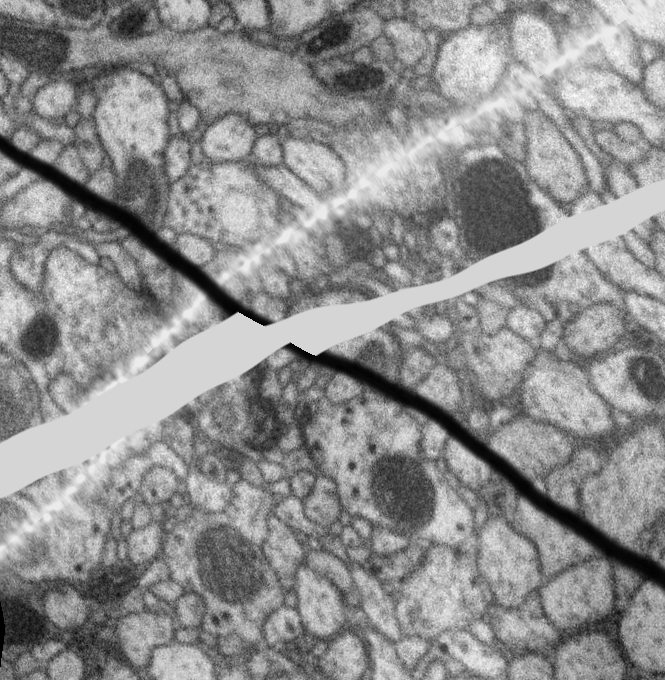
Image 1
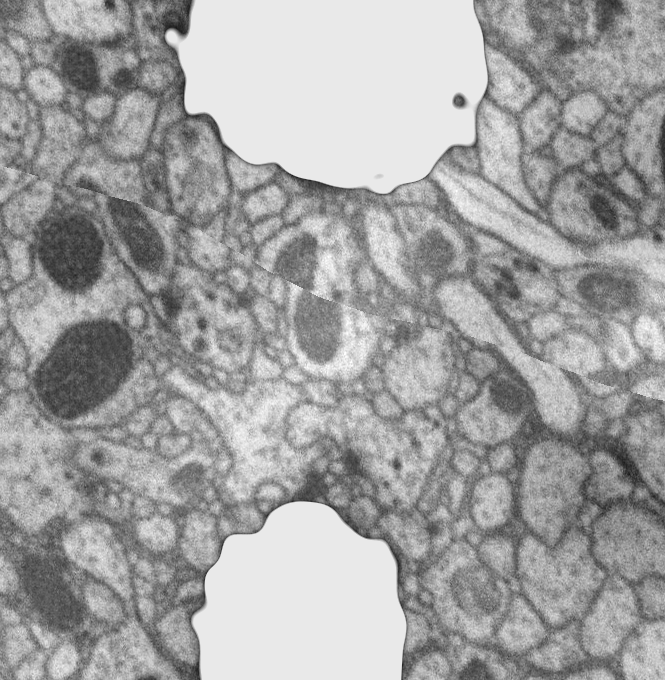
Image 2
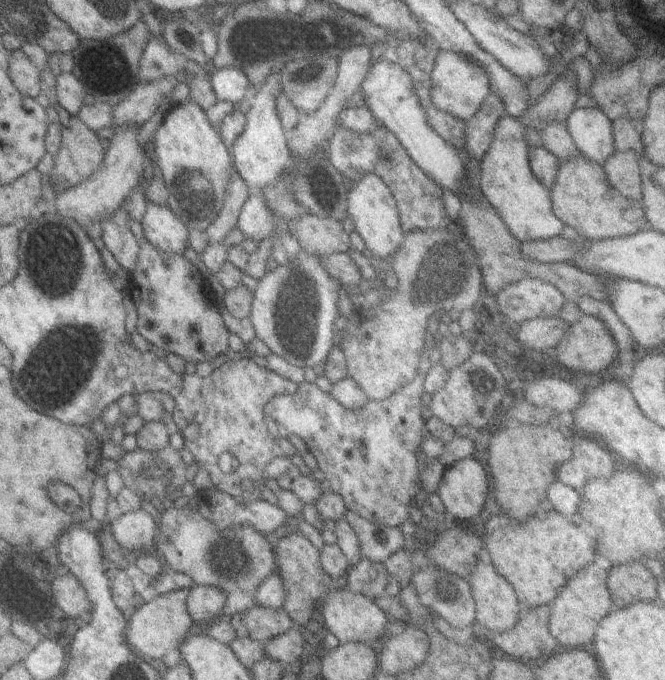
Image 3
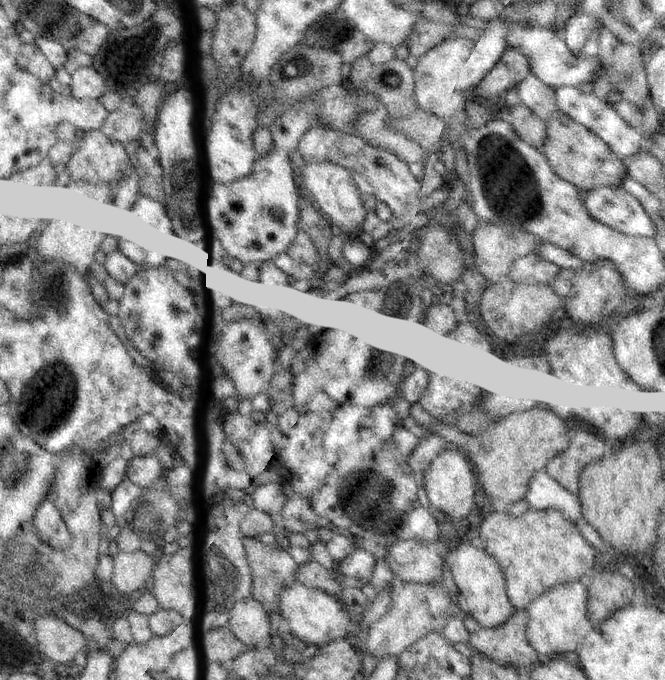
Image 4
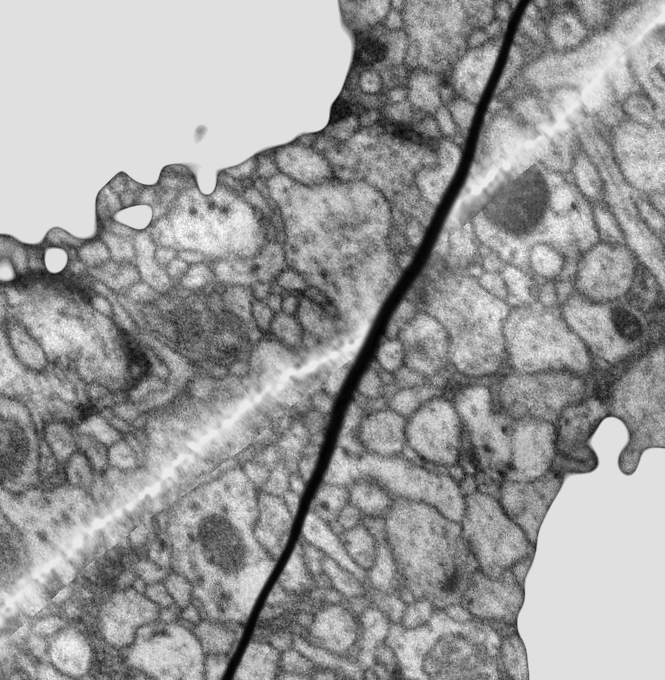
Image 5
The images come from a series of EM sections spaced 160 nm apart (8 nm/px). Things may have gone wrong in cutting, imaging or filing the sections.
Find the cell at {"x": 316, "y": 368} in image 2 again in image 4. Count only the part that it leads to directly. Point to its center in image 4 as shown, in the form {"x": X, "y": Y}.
{"x": 245, "y": 349}

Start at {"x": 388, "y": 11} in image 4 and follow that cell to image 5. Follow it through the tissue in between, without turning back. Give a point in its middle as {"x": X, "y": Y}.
{"x": 422, "y": 90}

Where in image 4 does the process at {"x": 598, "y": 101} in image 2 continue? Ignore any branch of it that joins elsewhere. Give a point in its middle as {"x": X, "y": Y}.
{"x": 597, "y": 115}

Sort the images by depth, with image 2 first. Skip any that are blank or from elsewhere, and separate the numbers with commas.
2, 3, 4, 1, 5

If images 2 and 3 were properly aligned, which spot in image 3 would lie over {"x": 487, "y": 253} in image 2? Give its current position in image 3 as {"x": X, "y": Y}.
{"x": 503, "y": 259}

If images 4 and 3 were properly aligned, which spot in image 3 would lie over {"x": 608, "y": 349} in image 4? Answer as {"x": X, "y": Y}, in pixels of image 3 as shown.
{"x": 603, "y": 375}

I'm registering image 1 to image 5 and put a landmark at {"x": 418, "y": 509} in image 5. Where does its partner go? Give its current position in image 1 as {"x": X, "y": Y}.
{"x": 432, "y": 526}

